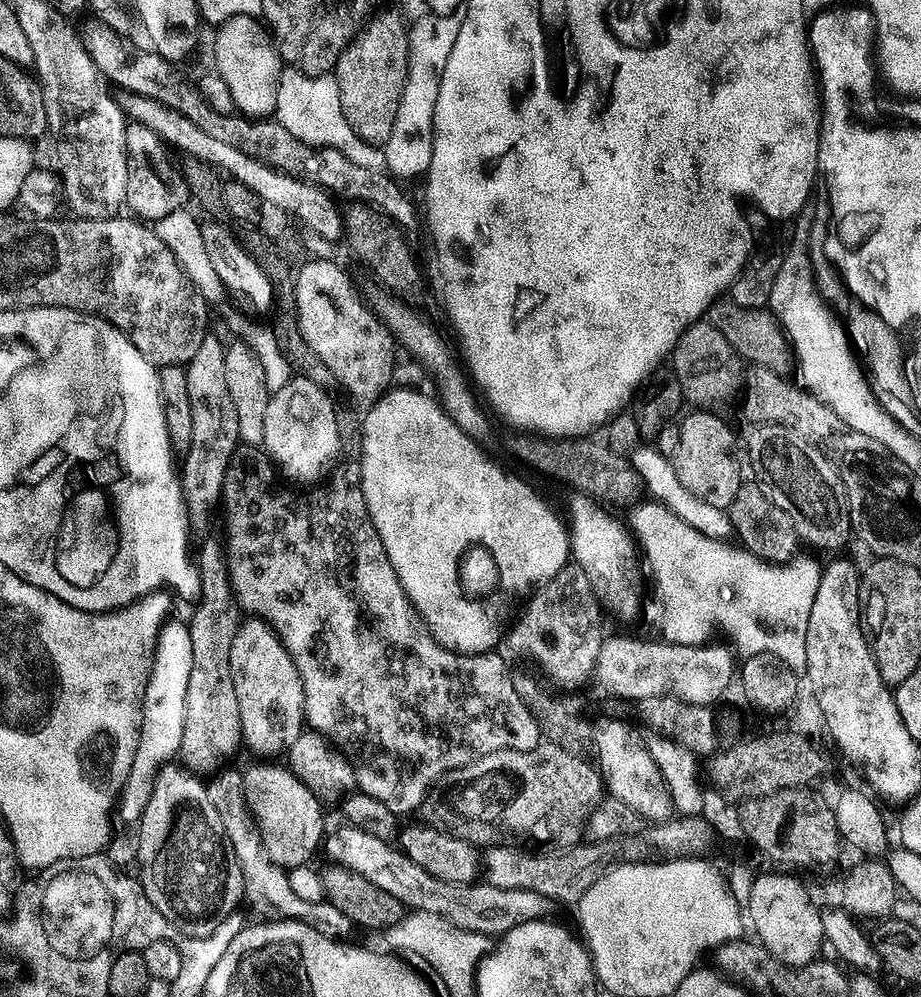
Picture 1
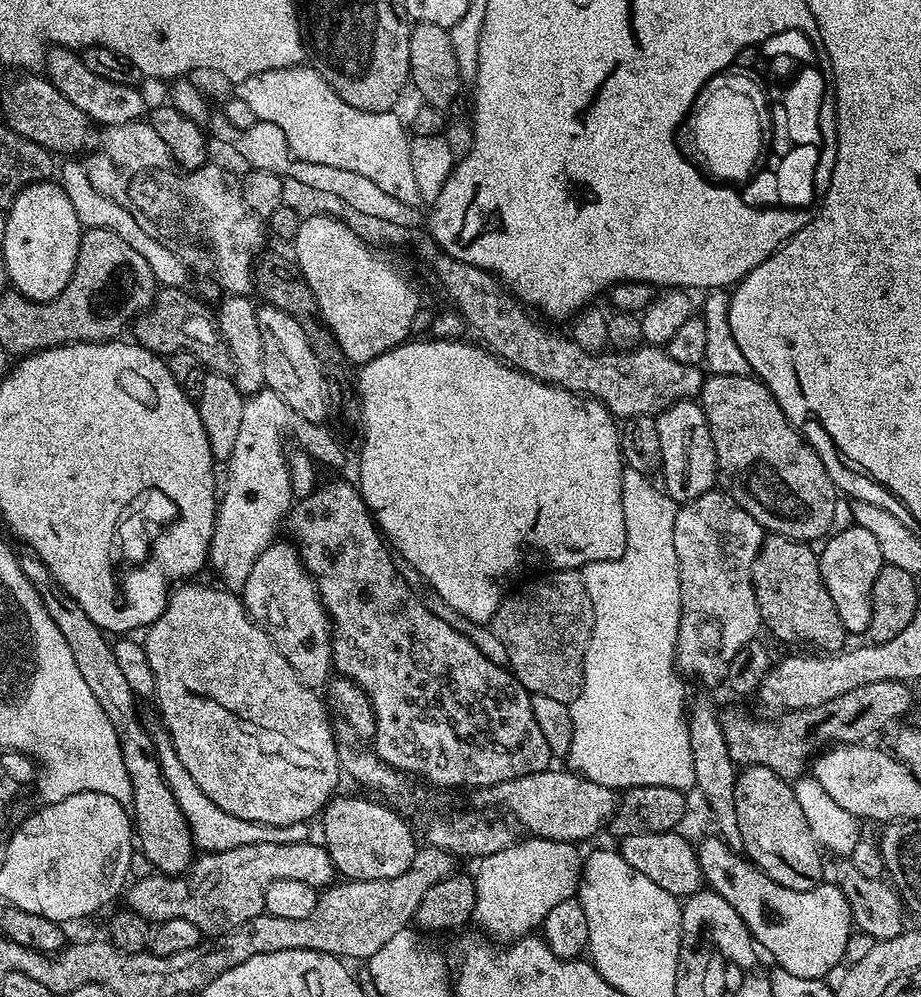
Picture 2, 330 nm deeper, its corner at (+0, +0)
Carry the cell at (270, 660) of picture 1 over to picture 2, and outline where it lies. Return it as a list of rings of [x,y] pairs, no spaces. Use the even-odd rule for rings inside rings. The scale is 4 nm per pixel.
[[[274,542],[258,557],[242,591],[244,609],[267,632],[301,682],[307,688],[320,690],[334,672],[330,621],[313,577],[300,563],[299,555],[289,548]]]

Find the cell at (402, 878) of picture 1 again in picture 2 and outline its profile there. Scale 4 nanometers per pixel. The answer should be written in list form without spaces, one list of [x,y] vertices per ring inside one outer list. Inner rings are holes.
[[[307,840],[302,843],[250,843],[226,852],[205,853],[193,863],[190,871],[181,877],[153,874],[146,879],[135,881],[134,888],[128,896],[129,907],[149,922],[157,924],[170,918],[185,918],[186,922],[193,923],[200,930],[201,935],[210,934],[209,937],[212,938],[223,935],[245,924],[250,918],[263,915],[266,890],[274,882],[291,878],[298,882],[306,882],[311,888],[320,890],[329,887],[335,881],[336,869],[328,849],[321,843],[313,842]]]

